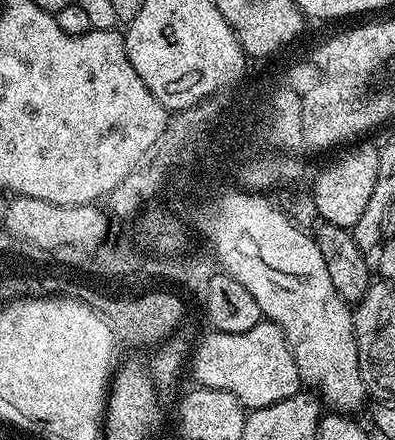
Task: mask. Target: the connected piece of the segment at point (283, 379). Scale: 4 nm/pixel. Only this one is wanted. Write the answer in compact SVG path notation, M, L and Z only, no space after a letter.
M262 322L251 326L251 330L243 330L239 334L216 330L210 331L210 333L210 336L205 334L200 337L191 359L191 371L193 370L193 376L200 387L235 394L235 398L239 398L239 402L247 410L283 402L283 398L291 398L302 391L301 371L291 354L289 343L281 328L268 322Z

